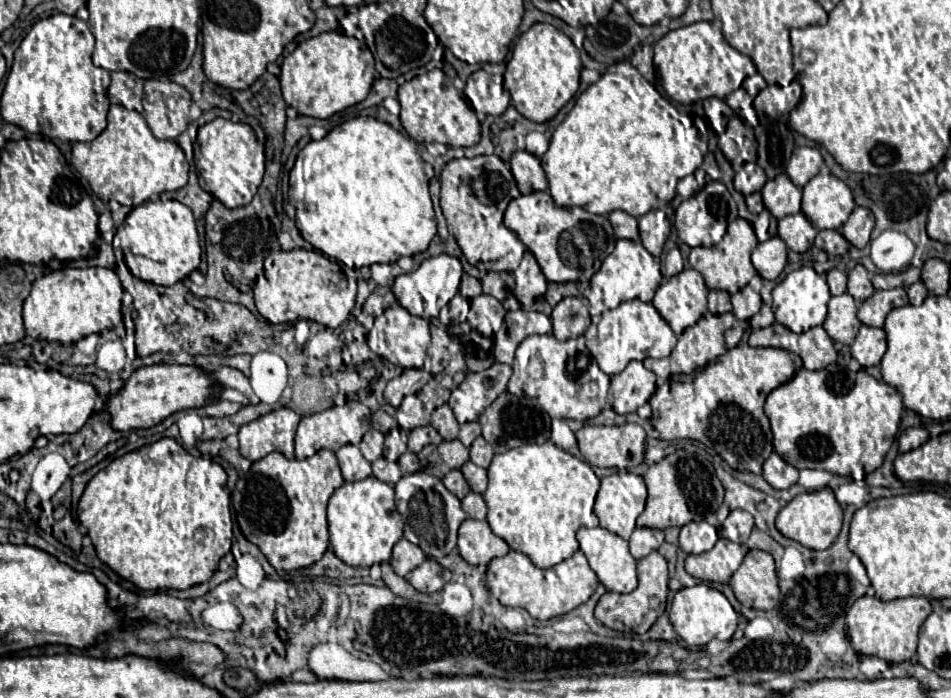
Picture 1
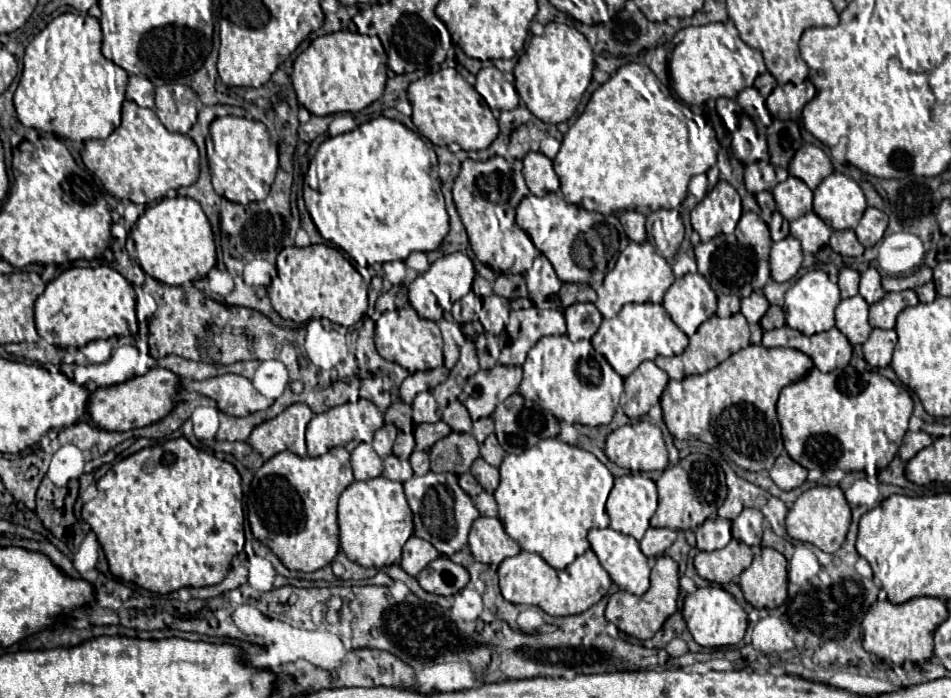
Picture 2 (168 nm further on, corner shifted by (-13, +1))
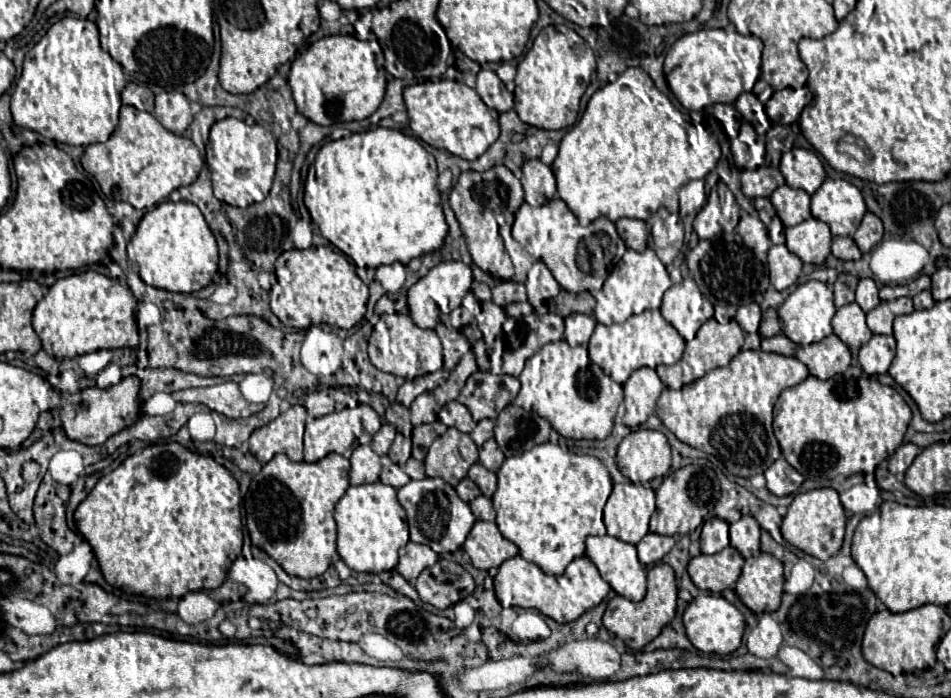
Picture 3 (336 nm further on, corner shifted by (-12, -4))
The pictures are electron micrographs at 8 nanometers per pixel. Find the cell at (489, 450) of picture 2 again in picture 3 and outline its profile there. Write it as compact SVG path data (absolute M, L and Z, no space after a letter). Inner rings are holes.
M493 438L487 440L487 442L481 446L481 450L479 450L479 462L481 462L487 470L497 472L499 466L503 464L503 460L505 460L505 456L503 456L503 452L499 450L499 446L497 446L497 442L495 442Z

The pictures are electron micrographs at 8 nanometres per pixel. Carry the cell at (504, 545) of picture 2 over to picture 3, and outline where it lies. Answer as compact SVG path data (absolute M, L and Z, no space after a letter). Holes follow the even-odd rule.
M485 520L475 522L463 550L469 554L471 564L479 570L499 568L505 560L519 554L519 548L499 532L497 524Z

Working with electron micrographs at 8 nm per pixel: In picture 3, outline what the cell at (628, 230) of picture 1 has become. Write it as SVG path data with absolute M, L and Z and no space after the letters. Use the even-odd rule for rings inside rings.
M619 218L615 222L619 236L623 238L623 242L627 244L627 248L643 252L647 248L647 226L643 220L633 220L633 218Z

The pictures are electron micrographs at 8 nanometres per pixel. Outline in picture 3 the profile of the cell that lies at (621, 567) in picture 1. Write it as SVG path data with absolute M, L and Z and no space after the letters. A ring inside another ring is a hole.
M589 536L585 556L597 566L601 578L629 600L643 600L647 570L639 562L635 546L613 536Z

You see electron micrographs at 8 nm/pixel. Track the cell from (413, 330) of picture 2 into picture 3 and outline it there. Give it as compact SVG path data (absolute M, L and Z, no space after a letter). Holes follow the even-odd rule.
M383 314L373 326L373 334L369 338L369 360L383 372L413 380L415 376L443 368L442 344L435 330L423 330L415 326L409 314Z

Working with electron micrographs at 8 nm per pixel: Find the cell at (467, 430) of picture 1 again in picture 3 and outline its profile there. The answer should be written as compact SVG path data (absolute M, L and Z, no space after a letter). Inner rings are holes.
M481 420L481 422L477 422L477 426L473 428L471 438L475 440L477 446L481 446L485 440L493 438L493 428L495 428L495 422L493 422L493 420Z

